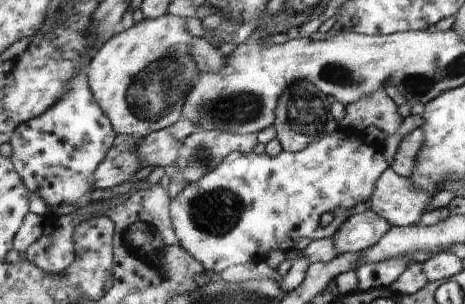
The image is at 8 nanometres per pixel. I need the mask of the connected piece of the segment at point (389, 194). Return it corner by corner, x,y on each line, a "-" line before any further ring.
388,168
379,178
371,199
368,199
368,210
384,217
391,227
408,227
419,222
432,197
426,191
418,191
411,179

